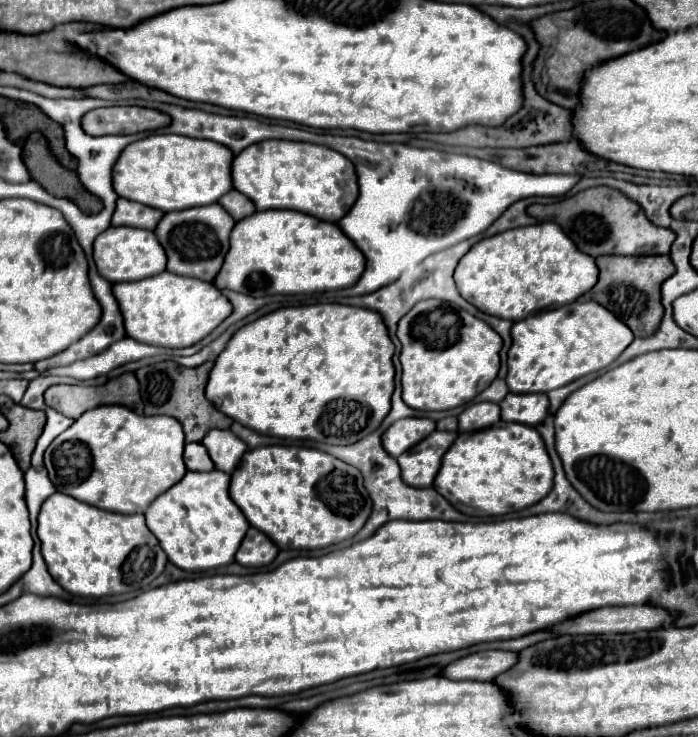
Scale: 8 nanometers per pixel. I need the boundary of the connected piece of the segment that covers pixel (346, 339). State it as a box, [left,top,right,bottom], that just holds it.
[206,303,394,445]

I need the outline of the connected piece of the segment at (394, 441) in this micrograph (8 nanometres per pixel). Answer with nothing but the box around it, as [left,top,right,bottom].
[382,419,436,457]

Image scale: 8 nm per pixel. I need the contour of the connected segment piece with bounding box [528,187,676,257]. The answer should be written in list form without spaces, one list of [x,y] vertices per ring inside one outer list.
[[[594,187],[566,197],[550,205],[532,205],[528,209],[538,221],[556,221],[576,247],[590,255],[666,255],[676,235],[670,229],[652,225],[638,203],[632,203],[620,191],[610,187]]]

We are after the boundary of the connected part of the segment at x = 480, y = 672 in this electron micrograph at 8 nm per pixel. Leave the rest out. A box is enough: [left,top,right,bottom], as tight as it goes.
[440,651,518,681]

